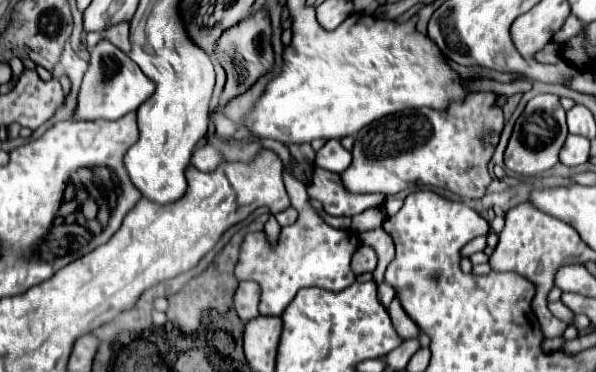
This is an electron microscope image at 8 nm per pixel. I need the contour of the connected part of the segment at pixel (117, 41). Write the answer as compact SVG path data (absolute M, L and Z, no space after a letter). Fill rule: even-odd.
M122 21L118 25L110 25L108 29L104 31L98 31L98 33L90 33L90 39L88 39L88 45L94 47L98 41L110 41L112 45L116 45L120 51L124 53L130 53L130 21Z

